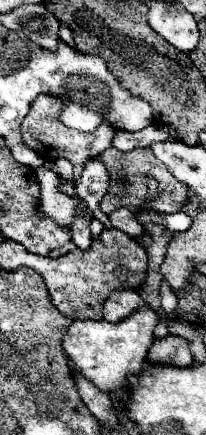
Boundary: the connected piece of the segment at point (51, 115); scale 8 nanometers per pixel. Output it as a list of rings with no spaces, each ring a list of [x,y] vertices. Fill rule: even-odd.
[[[38,96],[32,102],[30,112],[26,114],[24,122],[22,122],[22,140],[26,146],[30,146],[32,150],[36,150],[44,160],[58,160],[58,158],[66,158],[72,164],[80,164],[84,166],[90,158],[102,154],[106,148],[110,148],[110,140],[114,136],[114,128],[110,124],[102,124],[98,126],[94,132],[80,132],[80,130],[72,130],[66,128],[60,120],[58,120],[58,112],[64,108],[62,100],[54,98],[54,96]]]

